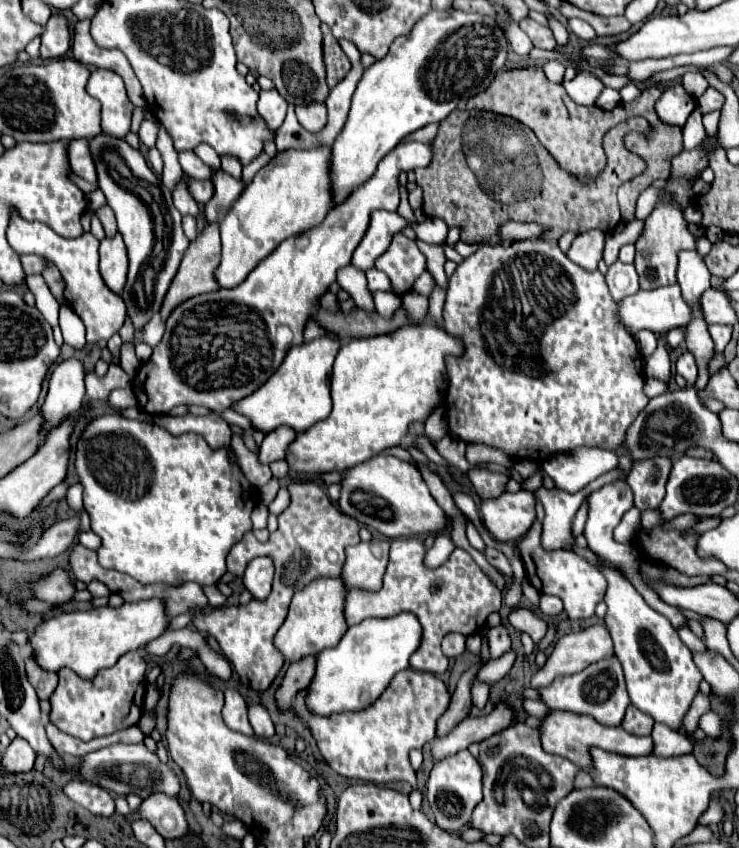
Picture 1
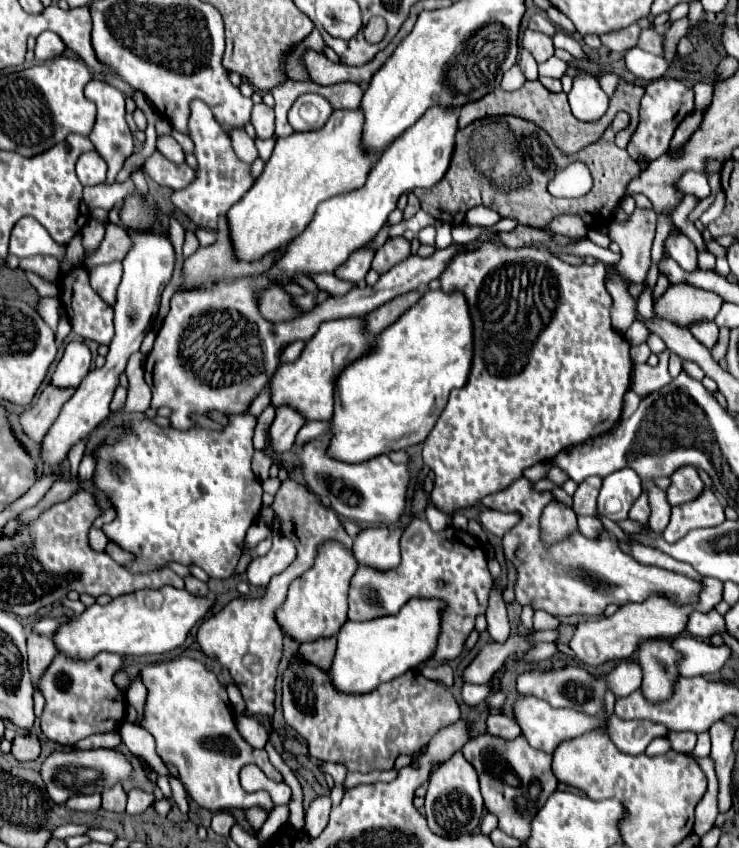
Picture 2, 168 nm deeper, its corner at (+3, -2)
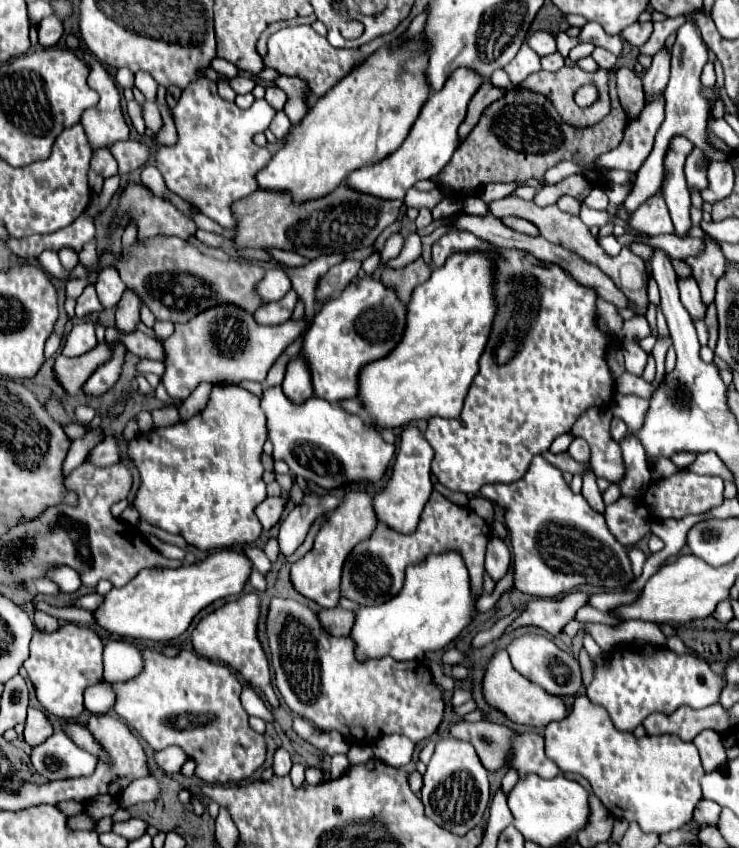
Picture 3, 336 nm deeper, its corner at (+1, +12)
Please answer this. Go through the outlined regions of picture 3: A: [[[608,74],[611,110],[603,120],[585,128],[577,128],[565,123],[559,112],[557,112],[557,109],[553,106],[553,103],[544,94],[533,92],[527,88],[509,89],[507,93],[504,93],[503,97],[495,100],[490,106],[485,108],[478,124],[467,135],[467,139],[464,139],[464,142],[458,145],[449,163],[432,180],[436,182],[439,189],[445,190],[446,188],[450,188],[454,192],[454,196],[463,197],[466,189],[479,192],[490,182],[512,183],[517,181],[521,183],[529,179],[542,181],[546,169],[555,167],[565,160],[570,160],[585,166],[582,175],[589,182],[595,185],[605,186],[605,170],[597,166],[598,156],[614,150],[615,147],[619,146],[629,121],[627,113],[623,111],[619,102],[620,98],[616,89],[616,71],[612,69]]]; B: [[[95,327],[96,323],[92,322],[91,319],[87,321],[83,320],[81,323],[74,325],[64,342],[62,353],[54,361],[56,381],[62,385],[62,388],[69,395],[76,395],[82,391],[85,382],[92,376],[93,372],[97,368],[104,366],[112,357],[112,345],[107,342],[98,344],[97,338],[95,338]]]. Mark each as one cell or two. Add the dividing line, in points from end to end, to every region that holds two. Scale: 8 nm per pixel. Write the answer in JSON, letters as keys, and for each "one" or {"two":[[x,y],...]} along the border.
{"A":"one","B":{"two":[[97,343],[93,349],[76,356],[70,357],[61,353]]}}

